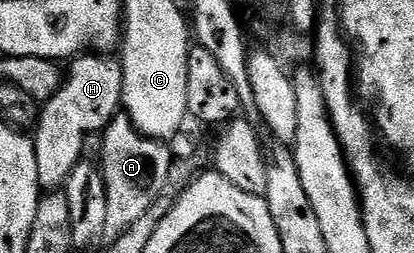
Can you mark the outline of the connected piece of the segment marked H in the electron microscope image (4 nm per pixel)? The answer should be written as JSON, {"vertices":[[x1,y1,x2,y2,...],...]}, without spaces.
{"vertices":[[82,54,69,61,62,87,41,105,37,125,32,132,39,189,61,189,74,167,83,159,87,135,105,132,114,117,119,115,124,73,121,63,110,59,114,58,106,54]]}

